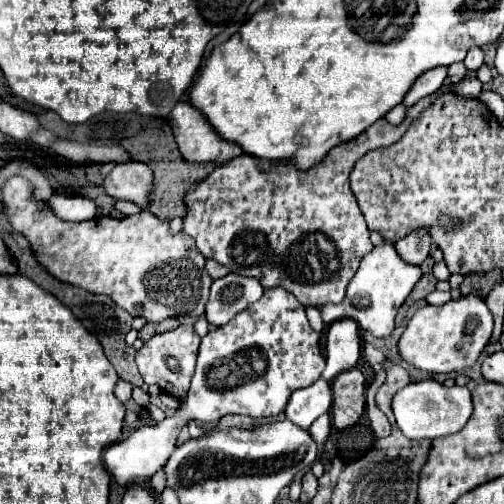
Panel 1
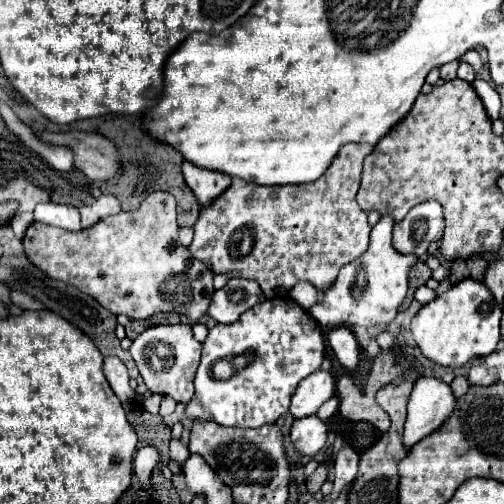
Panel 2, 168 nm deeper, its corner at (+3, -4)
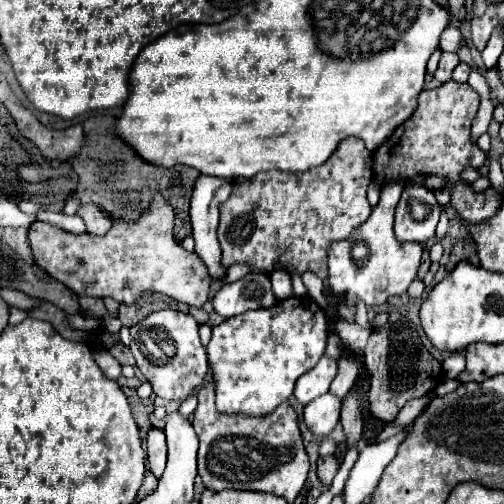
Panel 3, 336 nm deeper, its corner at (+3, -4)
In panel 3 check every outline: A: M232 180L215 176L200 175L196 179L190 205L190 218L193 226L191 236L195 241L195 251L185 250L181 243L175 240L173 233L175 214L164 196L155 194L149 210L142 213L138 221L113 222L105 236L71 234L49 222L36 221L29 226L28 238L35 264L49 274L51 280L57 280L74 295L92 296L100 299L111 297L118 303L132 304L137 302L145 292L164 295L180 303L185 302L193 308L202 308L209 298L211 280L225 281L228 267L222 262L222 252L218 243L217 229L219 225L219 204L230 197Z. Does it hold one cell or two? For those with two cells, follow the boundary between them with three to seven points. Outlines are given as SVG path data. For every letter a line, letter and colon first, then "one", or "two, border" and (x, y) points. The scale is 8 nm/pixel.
A: two, border (195, 251), (204, 265), (211, 279)

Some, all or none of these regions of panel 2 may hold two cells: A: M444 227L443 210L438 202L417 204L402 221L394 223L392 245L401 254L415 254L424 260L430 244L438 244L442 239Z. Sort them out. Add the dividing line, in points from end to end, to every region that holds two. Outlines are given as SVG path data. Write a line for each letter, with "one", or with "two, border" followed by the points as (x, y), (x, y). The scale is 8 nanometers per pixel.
A: one

